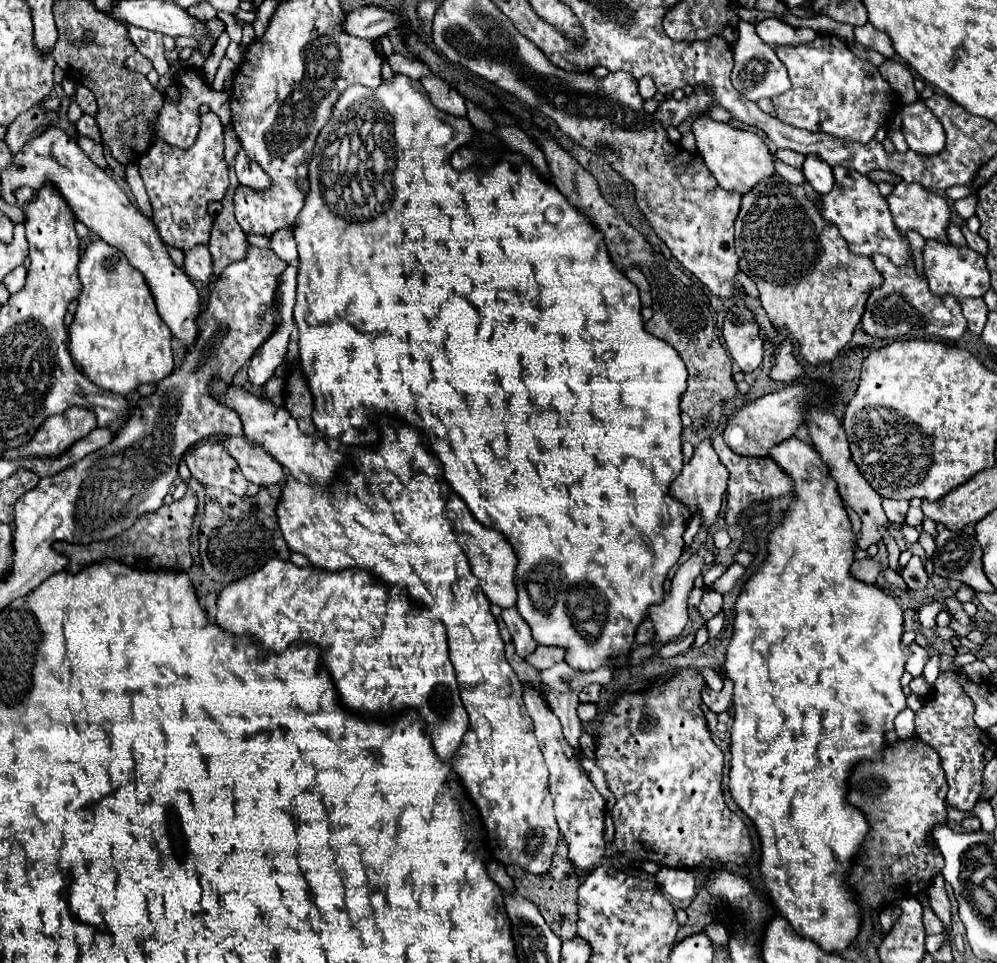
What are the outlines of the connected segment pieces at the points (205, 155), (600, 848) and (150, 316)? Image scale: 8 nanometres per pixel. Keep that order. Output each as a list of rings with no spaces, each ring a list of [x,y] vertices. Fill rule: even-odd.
[[[207,112],[201,116],[201,132],[189,150],[181,150],[161,140],[139,160],[139,172],[145,182],[147,194],[153,206],[153,222],[161,234],[161,240],[179,250],[193,248],[195,244],[207,244],[213,218],[207,214],[207,204],[223,200],[229,176],[223,160],[223,124],[217,114]]]
[[[525,686],[525,706],[529,710],[529,716],[535,724],[535,736],[539,742],[539,748],[543,752],[543,758],[549,768],[549,784],[551,784],[551,794],[555,802],[555,816],[559,830],[569,846],[569,860],[577,868],[591,870],[597,866],[605,854],[605,840],[603,840],[603,822],[605,822],[605,800],[603,800],[603,810],[601,810],[601,794],[597,788],[575,768],[575,756],[571,756],[571,748],[567,748],[567,742],[563,740],[563,732],[559,728],[559,718],[531,692],[531,688]]]
[[[95,240],[85,248],[77,272],[83,290],[77,300],[79,306],[75,312],[75,320],[69,328],[69,350],[75,364],[81,366],[81,372],[99,388],[107,388],[115,394],[127,394],[139,384],[155,384],[169,376],[175,368],[171,352],[171,330],[161,320],[143,274],[137,268],[129,266],[127,258],[117,248],[105,244],[103,240]]]

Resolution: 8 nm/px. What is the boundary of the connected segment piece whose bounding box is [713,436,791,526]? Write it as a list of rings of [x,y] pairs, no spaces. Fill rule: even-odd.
[[[717,436],[713,440],[713,448],[721,460],[721,464],[729,470],[729,500],[727,500],[727,512],[725,512],[725,520],[729,526],[737,524],[741,512],[755,502],[765,502],[769,498],[777,498],[785,494],[785,486],[791,486],[791,478],[781,472],[781,468],[771,460],[771,458],[747,458],[747,456],[739,456],[735,454],[721,436]]]

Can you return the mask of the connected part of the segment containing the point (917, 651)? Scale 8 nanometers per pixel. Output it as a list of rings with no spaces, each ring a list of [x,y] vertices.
[[[913,642],[913,644],[909,644],[905,648],[905,654],[907,654],[907,666],[905,666],[905,670],[911,672],[913,676],[921,676],[923,674],[923,666],[929,660],[929,652],[923,646]]]

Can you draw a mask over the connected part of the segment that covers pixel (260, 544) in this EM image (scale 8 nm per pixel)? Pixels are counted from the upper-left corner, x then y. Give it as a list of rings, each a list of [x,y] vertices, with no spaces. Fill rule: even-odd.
[[[205,486],[205,514],[199,526],[199,552],[203,570],[227,586],[251,572],[257,572],[271,558],[289,560],[289,548],[279,532],[275,508],[281,486],[263,486],[257,496],[233,496],[215,486]]]

